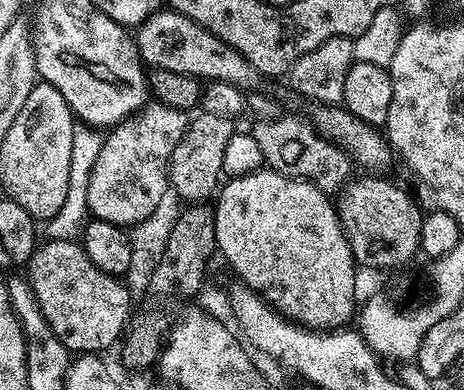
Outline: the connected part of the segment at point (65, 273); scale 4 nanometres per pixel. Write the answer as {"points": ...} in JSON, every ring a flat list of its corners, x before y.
{"points":[[70,238,50,239,54,240,35,247,24,268,40,314,44,314,56,338,71,353,102,354,113,349,132,316,129,290,121,279,109,276,93,264,81,243,66,240]]}

